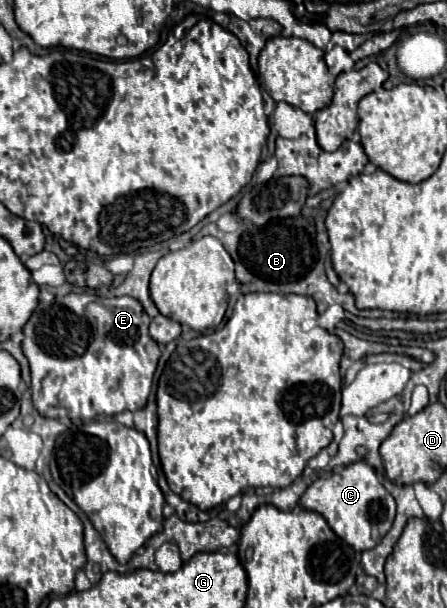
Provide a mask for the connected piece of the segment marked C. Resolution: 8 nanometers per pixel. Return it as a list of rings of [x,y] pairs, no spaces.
[[[357,460],[343,470],[317,478],[301,496],[301,506],[321,514],[329,522],[331,530],[359,552],[377,546],[377,542],[381,542],[381,538],[389,532],[395,518],[393,496],[377,480],[373,466],[365,460]]]

